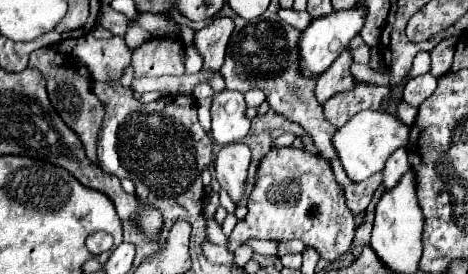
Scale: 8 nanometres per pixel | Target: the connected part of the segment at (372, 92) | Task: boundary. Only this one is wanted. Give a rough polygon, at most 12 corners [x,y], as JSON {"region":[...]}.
{"region":[[355,78],[355,86],[323,104],[325,118],[343,126],[361,110],[383,110],[387,86]]}

